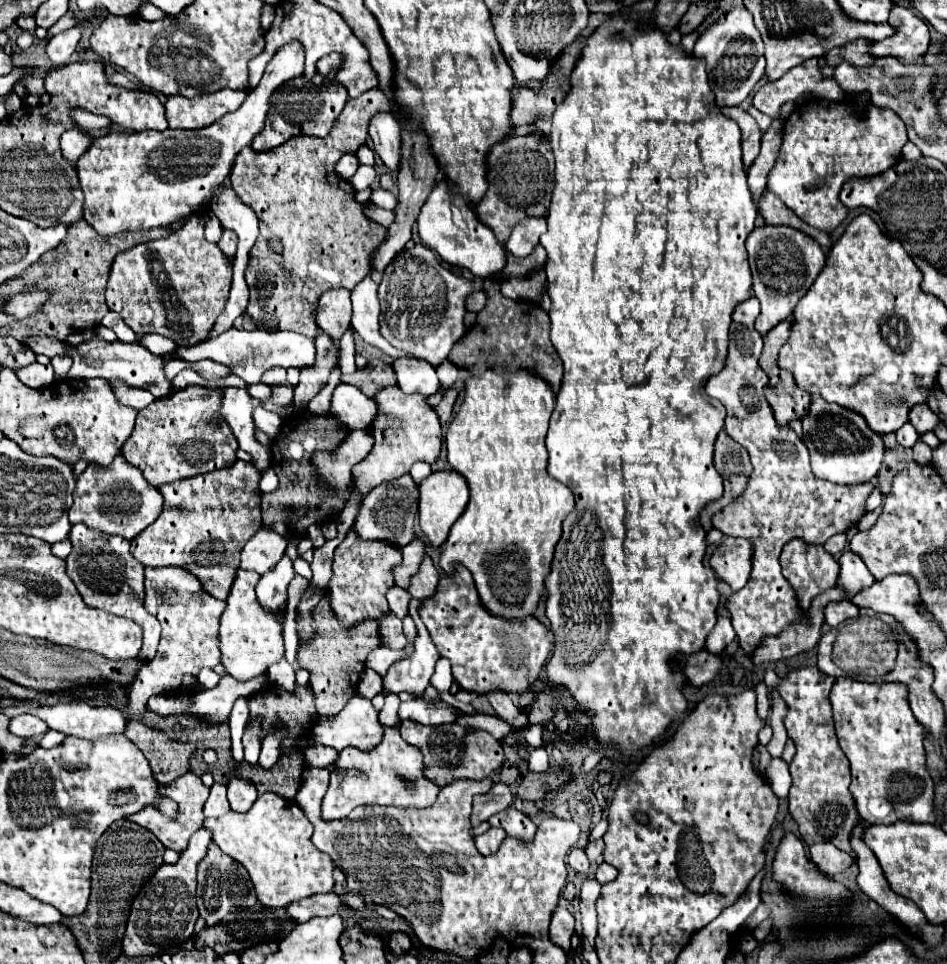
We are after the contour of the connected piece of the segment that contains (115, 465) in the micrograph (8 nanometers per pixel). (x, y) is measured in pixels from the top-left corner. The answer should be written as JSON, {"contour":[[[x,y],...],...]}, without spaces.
{"contour":[[[117,455],[107,467],[89,463],[87,469],[77,477],[69,521],[85,523],[87,527],[99,529],[109,535],[133,539],[145,527],[149,527],[159,517],[161,511],[163,495],[159,493],[159,489],[151,487],[139,469],[133,467],[122,455]]]}

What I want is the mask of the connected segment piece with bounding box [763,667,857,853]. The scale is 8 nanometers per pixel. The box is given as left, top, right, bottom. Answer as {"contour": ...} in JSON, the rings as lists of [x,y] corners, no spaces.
{"contour":[[[803,667],[791,671],[785,679],[767,669],[763,681],[769,689],[777,687],[781,697],[789,705],[785,729],[797,747],[797,753],[789,765],[793,777],[793,785],[789,791],[789,811],[797,821],[803,839],[809,845],[833,843],[837,849],[851,853],[849,833],[855,825],[857,809],[849,791],[849,761],[835,737],[835,721],[829,703],[829,691],[835,679],[819,673],[817,667]]]}

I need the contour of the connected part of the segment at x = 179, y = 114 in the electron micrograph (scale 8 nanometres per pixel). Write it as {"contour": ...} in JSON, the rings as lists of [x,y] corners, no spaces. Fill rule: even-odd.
{"contour":[[[219,89],[205,97],[167,97],[165,103],[165,117],[171,129],[201,129],[225,113],[235,111],[247,97],[247,91],[233,91],[233,89]]]}

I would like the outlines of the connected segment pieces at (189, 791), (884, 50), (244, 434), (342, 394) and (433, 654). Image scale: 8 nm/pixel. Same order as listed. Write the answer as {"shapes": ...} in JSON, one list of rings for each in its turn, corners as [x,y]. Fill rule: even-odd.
{"shapes":[[[[185,773],[185,777],[179,777],[179,779],[173,781],[171,785],[163,787],[161,793],[167,795],[167,797],[171,797],[173,801],[177,801],[177,805],[179,805],[179,815],[177,815],[175,819],[167,819],[167,817],[163,817],[155,807],[151,807],[151,809],[147,807],[147,809],[135,813],[135,815],[129,817],[129,819],[135,821],[135,823],[139,823],[141,827],[153,831],[155,837],[157,837],[165,847],[175,849],[175,851],[181,853],[181,851],[187,849],[187,841],[189,841],[189,837],[201,827],[201,821],[203,821],[203,803],[207,801],[209,789],[201,783],[201,779],[199,779],[197,775],[193,775],[193,773]]],[[[895,5],[889,15],[889,25],[895,33],[873,45],[875,57],[895,57],[899,61],[915,63],[925,57],[929,47],[929,29],[909,9]]],[[[235,387],[221,389],[219,415],[225,419],[225,423],[235,433],[239,447],[251,455],[251,463],[259,471],[265,471],[271,465],[271,451],[269,447],[261,445],[255,437],[253,411],[257,407],[261,407],[261,401],[251,397],[245,389],[235,389]]],[[[339,383],[331,395],[331,415],[337,421],[343,421],[351,431],[367,429],[375,417],[375,403],[357,387]]],[[[411,601],[409,605],[409,613],[417,625],[417,641],[415,641],[415,653],[409,659],[395,661],[387,675],[383,677],[383,693],[391,691],[391,693],[409,693],[415,695],[415,699],[423,699],[423,701],[431,701],[431,705],[439,705],[445,703],[443,699],[435,697],[435,699],[427,699],[423,693],[427,689],[427,683],[433,675],[435,663],[439,659],[439,653],[425,629],[425,625],[419,619],[419,601]]]]}

